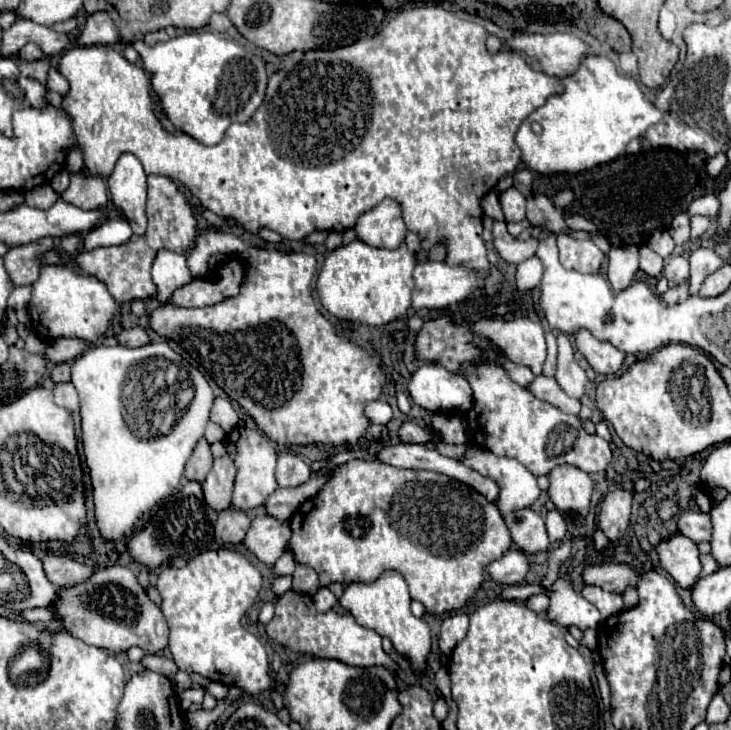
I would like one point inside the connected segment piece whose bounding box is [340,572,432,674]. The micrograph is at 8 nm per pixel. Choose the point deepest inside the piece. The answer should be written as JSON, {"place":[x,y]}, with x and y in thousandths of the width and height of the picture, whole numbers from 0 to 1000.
{"place":[525,829]}

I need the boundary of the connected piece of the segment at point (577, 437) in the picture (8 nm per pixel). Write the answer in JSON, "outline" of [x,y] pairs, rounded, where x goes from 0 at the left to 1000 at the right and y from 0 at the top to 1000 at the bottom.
{"outline":[[[662,499],[651,507],[629,507],[648,534],[648,559],[640,564],[646,600],[681,625],[714,633],[731,652],[750,649],[761,636],[782,636],[804,649],[815,649],[837,630],[834,608],[818,595],[804,595],[793,584],[793,573],[772,567],[766,559],[739,551],[722,532],[709,529],[684,501]]]}

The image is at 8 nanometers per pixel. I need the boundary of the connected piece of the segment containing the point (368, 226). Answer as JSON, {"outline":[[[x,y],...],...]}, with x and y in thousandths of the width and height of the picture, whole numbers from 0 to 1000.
{"outline":[[[528,271],[506,290],[495,293],[484,310],[490,326],[514,340],[539,342],[558,321],[550,299],[550,285],[542,274]]]}

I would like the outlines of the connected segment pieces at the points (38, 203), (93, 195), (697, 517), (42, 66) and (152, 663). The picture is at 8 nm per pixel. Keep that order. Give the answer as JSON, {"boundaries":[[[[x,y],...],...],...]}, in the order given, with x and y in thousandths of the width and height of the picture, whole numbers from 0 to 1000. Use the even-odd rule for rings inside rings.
{"boundaries":[[[[68,252],[49,255],[41,263],[36,263],[36,277],[44,285],[68,285],[79,274],[79,266],[68,258]]],[[[101,238],[85,271],[112,288],[140,285],[148,277],[145,247],[137,241],[126,241],[126,238]]],[[[958,699],[933,701],[927,710],[927,723],[949,742],[971,742],[974,737],[974,710]]],[[[63,79],[57,82],[47,82],[47,85],[30,85],[30,82],[22,82],[27,99],[36,104],[36,107],[47,107],[57,115],[63,115],[63,104],[66,104],[66,96],[68,96],[68,85]]],[[[202,896],[194,901],[194,912],[202,915],[202,918],[211,918],[211,921],[219,921],[230,929],[238,929],[238,923],[244,921],[244,912],[235,901],[227,901],[227,899],[213,899],[213,896]]]]}

